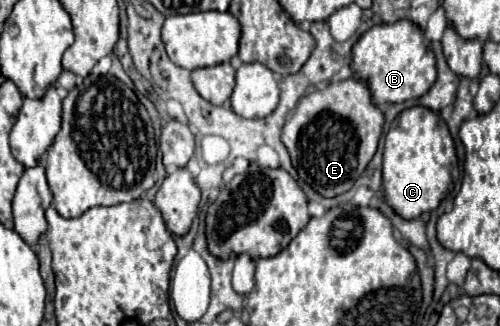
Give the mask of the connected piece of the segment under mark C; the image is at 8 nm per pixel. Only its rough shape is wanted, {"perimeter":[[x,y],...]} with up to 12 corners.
{"perimeter":[[402,110],[384,142],[388,204],[404,218],[448,192],[456,144],[438,112]]}

